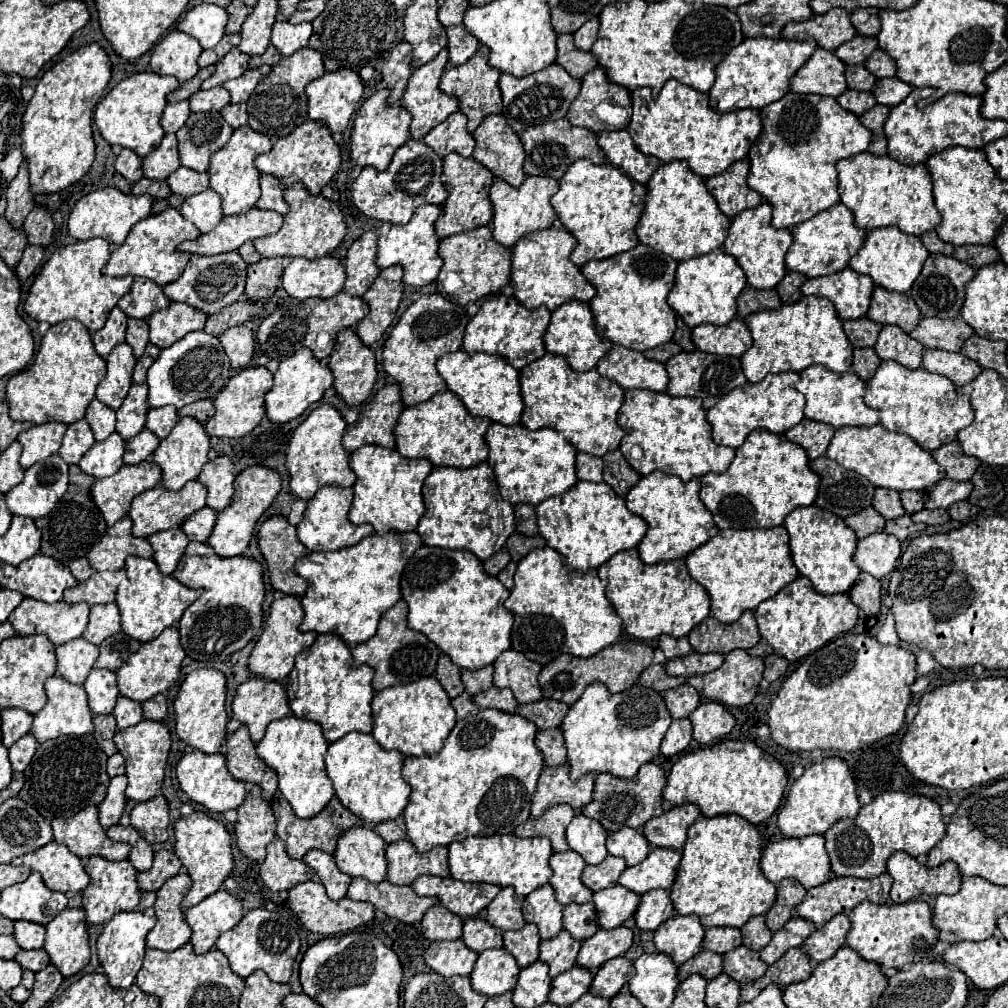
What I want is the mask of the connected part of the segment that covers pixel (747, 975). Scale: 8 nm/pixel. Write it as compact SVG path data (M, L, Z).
M738 946L732 952L724 956L724 974L728 974L738 984L748 984L752 980L758 980L766 972L766 964L760 960L758 952Z

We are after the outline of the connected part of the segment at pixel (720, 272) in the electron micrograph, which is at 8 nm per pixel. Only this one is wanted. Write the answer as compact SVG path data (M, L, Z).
M722 248L712 250L710 254L696 256L690 260L682 260L676 268L676 282L668 294L668 304L674 312L690 326L698 326L704 322L712 322L716 326L728 324L736 316L736 296L744 290L746 280L742 268L722 252Z

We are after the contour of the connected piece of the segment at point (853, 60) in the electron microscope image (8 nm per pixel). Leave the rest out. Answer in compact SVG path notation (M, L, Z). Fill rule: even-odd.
M854 36L850 42L842 44L840 48L834 50L834 54L844 62L844 64L864 64L864 60L878 48L876 38L868 36Z

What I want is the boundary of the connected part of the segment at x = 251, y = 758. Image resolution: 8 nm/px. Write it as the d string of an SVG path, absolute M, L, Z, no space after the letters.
M240 726L234 734L226 740L228 754L226 754L226 766L228 772L242 782L252 782L262 788L262 798L272 800L272 796L278 790L276 774L256 756L256 744L252 744L248 730Z

